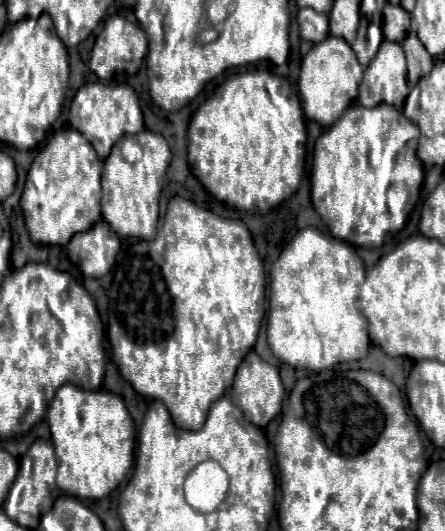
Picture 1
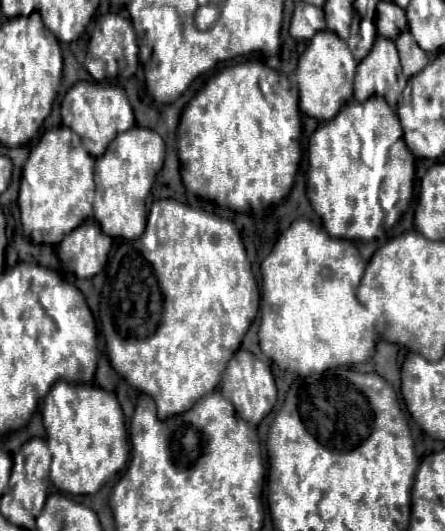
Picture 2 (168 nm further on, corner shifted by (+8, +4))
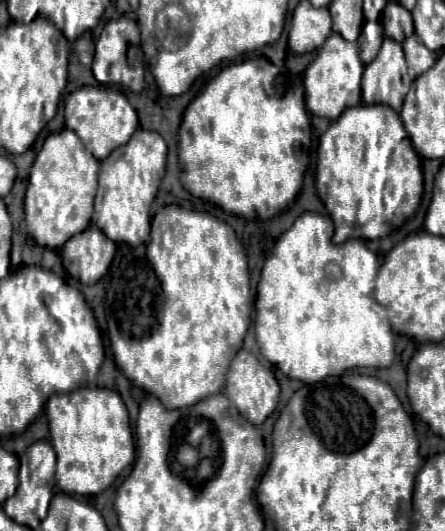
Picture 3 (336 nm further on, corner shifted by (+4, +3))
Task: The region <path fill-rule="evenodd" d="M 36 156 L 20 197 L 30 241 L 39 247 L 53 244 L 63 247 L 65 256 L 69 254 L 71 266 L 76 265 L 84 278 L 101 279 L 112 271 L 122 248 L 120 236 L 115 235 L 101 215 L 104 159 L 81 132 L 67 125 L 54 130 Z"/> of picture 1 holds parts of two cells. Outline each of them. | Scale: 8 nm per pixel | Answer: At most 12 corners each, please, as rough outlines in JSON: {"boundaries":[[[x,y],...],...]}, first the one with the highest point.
{"boundaries":[[[54,130],[20,197],[34,245],[102,220],[104,159]],[[102,219],[64,254],[84,278],[112,271],[121,244]]]}

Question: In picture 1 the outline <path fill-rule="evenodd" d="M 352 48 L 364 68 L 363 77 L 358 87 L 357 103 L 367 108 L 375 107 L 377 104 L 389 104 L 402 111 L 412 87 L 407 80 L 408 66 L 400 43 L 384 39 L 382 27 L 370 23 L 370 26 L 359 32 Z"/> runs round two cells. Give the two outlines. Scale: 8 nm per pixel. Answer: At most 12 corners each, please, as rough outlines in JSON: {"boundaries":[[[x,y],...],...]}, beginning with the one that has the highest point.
{"boundaries":[[[372,23],[359,32],[352,48],[362,68],[375,57],[382,27]],[[383,39],[357,103],[401,110],[412,87],[400,43]]]}

